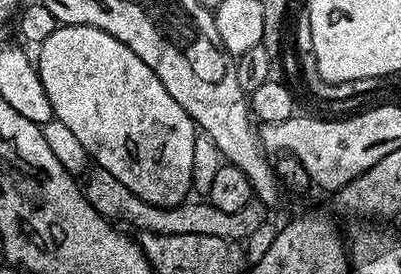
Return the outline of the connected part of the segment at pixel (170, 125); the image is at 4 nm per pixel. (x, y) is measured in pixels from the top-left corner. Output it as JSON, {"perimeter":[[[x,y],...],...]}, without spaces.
{"perimeter":[[[62,25],[56,31],[52,31],[52,35],[48,35],[48,39],[44,39],[42,45],[37,46],[36,64],[40,79],[44,83],[44,91],[54,108],[57,124],[62,124],[98,160],[95,161],[97,168],[108,171],[111,175],[116,175],[116,179],[120,179],[120,183],[124,183],[124,187],[128,187],[128,191],[132,191],[140,199],[153,205],[169,207],[181,205],[187,200],[192,189],[192,155],[196,126],[191,117],[184,111],[184,107],[180,107],[180,103],[176,103],[176,99],[172,99],[172,95],[168,95],[168,91],[164,91],[164,83],[160,83],[160,79],[156,79],[152,67],[148,67],[148,63],[144,63],[144,59],[140,59],[140,55],[128,51],[128,47],[124,47],[124,43],[120,43],[120,39],[112,39],[112,35],[108,35],[91,25]]]}

